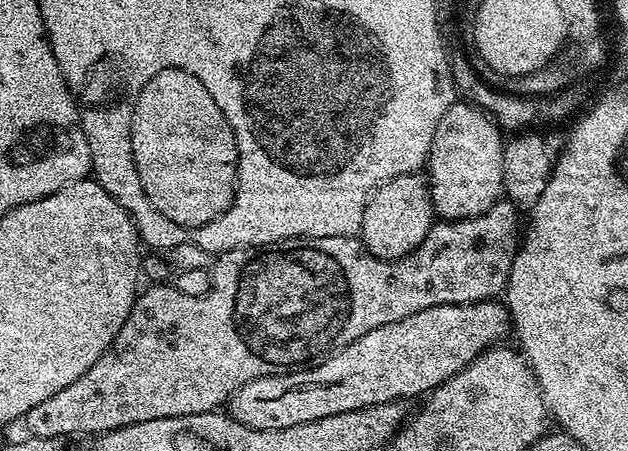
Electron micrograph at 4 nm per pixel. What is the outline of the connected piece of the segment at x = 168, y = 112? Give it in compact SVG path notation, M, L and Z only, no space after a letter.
M180 68L160 71L137 93L131 104L131 153L139 182L151 205L166 219L188 228L220 217L232 204L236 188L237 143L225 113L197 78Z

